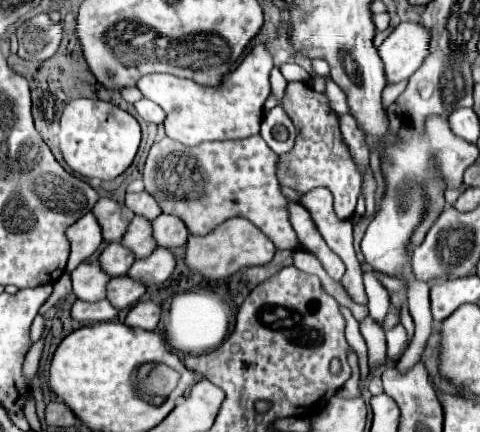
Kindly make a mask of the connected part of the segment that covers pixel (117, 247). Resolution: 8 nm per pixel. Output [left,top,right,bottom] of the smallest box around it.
[100,242,136,276]

